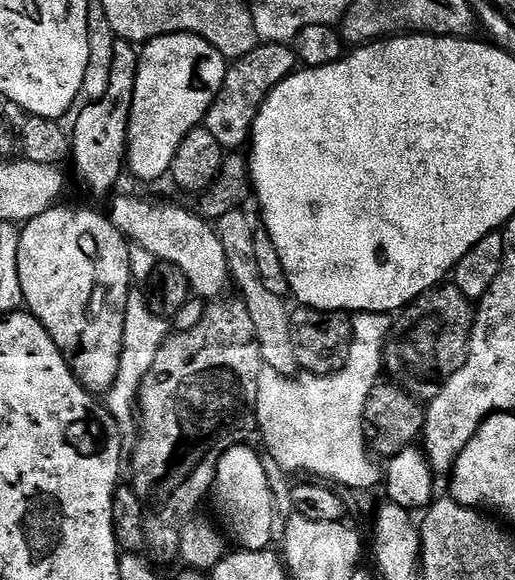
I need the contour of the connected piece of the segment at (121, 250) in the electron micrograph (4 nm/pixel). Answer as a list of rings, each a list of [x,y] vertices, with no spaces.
[[[60,203],[55,208],[37,215],[33,220],[22,226],[19,234],[19,255],[17,269],[21,275],[21,291],[26,312],[32,313],[43,324],[45,331],[53,339],[53,343],[63,352],[63,358],[73,371],[76,379],[84,385],[90,393],[106,394],[107,390],[115,386],[117,371],[121,371],[121,351],[123,350],[123,336],[125,335],[125,307],[129,295],[133,292],[131,285],[131,253],[127,250],[128,238],[114,225],[106,212],[98,213],[95,209],[70,209],[66,203]]]

